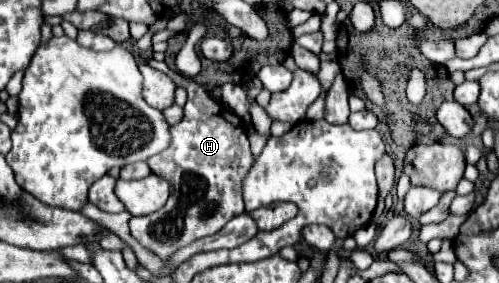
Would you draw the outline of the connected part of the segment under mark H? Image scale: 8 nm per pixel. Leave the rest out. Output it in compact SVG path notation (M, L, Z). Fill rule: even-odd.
M151 58L147 64L165 72L177 86L187 90L185 118L171 126L169 148L147 160L151 172L169 180L171 196L161 210L129 220L131 236L165 260L181 246L219 232L231 218L245 212L241 180L253 164L253 154L249 150L247 128L235 112L229 112L229 108L215 100L209 90L171 70L165 62Z

